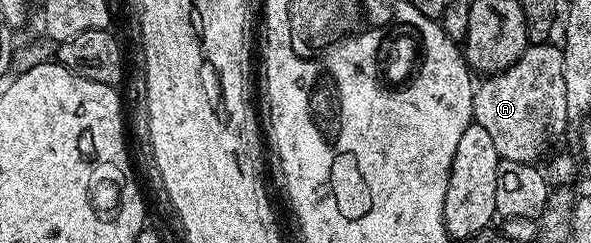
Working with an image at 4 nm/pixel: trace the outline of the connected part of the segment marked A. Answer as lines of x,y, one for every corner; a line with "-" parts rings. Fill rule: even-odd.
529,44
508,69
485,76
472,95
475,124
486,127
498,155
506,161
539,162
540,156
568,129
566,86
562,75
563,48
559,44

